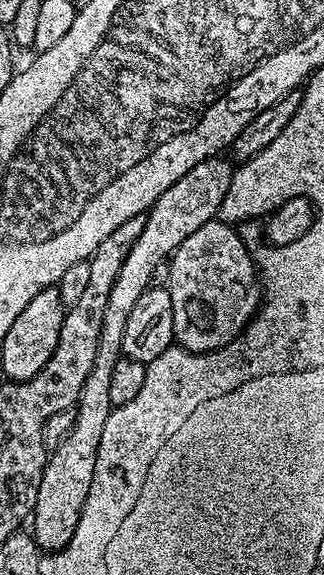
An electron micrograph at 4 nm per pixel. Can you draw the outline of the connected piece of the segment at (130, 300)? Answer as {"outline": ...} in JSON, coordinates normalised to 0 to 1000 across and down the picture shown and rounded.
{"outline":[[[682,270],[645,273],[627,283],[590,290],[590,297],[577,297],[552,318],[528,318],[528,325],[515,325],[515,332],[503,332],[503,339],[491,339],[485,351],[454,365],[441,402],[429,416],[417,416],[392,450],[380,450],[367,485],[355,485],[355,499],[343,499],[330,541],[318,544],[293,638],[281,638],[281,652],[269,656],[269,666],[256,670],[231,706],[231,736],[210,757],[179,774],[160,776],[151,803],[139,809],[133,833],[120,840],[120,861],[96,894],[96,925],[120,953],[142,963],[201,955],[207,944],[219,944],[219,930],[231,930],[231,917],[244,917],[250,883],[256,875],[269,875],[269,854],[281,854],[293,826],[306,762],[318,758],[318,743],[343,710],[343,645],[355,645],[355,631],[380,617],[373,598],[392,548],[404,548],[417,520],[429,520],[429,513],[441,513],[441,506],[460,501],[478,464],[491,457],[519,456],[565,416],[602,409],[627,388],[660,383],[679,372],[688,344],[704,339],[713,311],[725,306],[722,289],[704,278],[694,282],[694,277]]]}

